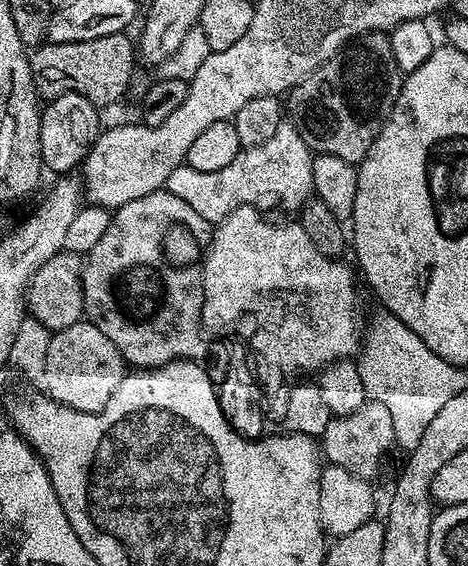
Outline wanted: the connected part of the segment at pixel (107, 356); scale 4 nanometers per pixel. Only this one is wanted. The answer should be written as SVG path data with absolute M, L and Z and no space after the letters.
M81 319L51 336L40 381L46 384L45 392L50 400L58 401L81 413L95 413L105 407L108 399L112 399L112 391L120 387L124 376L122 365L124 366L122 352L115 347L112 339L108 339L108 335L104 335L104 331L97 325L93 325L89 319Z

